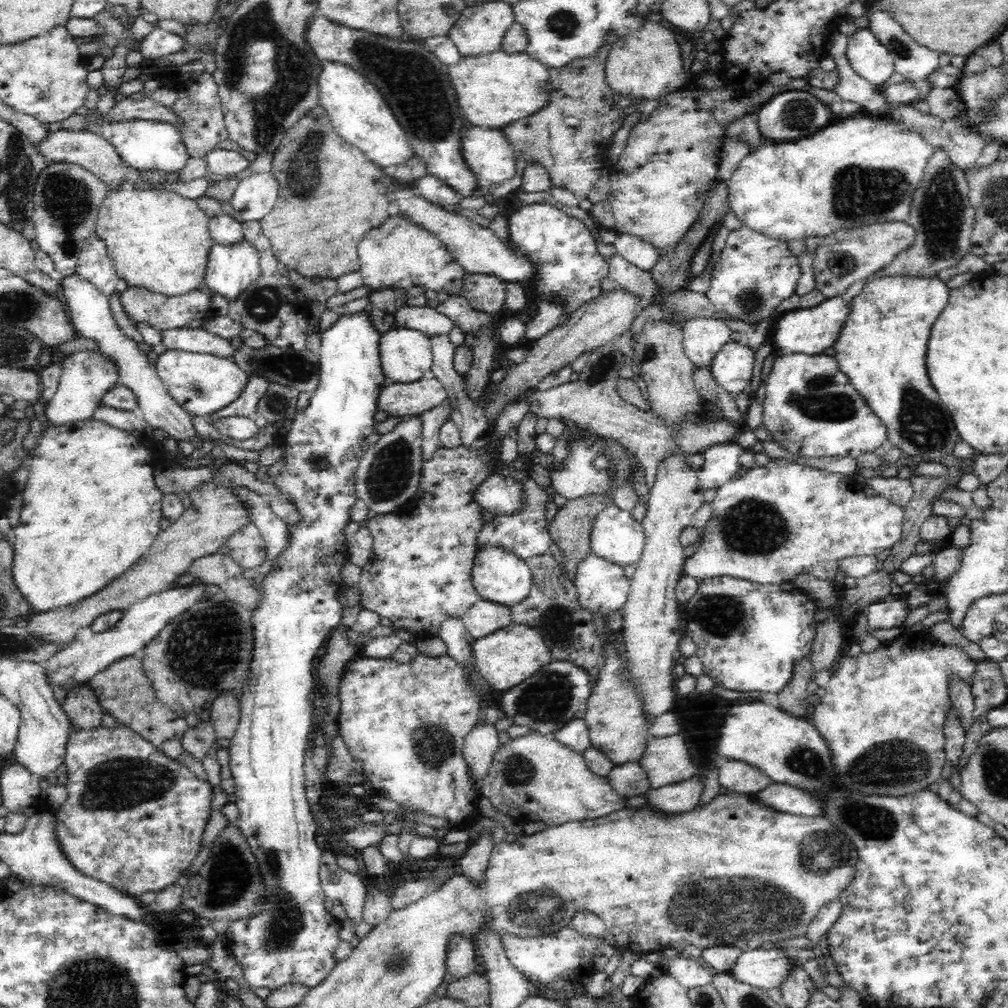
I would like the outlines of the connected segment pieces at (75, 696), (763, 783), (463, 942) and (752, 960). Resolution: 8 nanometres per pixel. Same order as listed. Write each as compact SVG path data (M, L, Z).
M74 682L71 686L66 686L65 690L68 694L62 707L71 726L76 726L78 730L98 726L104 710L93 687L88 682Z
M722 759L718 767L719 783L729 792L752 797L754 793L764 790L769 784L773 783L773 780L767 774L764 774L763 770L748 762Z
M454 932L448 939L446 950L447 972L453 978L464 978L472 974L476 966L475 940L468 939L466 935Z
M759 947L740 953L736 958L736 962L734 962L734 966L728 972L744 984L768 990L772 987L780 987L782 980L786 978L786 974L790 972L790 957L778 948L767 950Z

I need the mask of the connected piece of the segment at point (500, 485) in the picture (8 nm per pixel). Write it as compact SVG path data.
M491 474L475 490L475 501L494 515L514 516L525 503L525 492L522 483L510 474L504 477Z

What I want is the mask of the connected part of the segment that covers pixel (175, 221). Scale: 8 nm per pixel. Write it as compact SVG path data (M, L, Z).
M142 187L108 192L98 206L94 230L106 244L106 250L116 274L129 286L139 286L166 296L180 296L199 288L205 278L207 254L213 240L208 228L208 216L196 199L180 197L168 190L151 190Z

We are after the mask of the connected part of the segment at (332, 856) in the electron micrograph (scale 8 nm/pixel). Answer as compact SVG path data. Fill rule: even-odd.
M322 851L320 879L327 899L340 903L347 918L360 924L366 901L367 884L357 874L342 870L337 862L338 853Z

